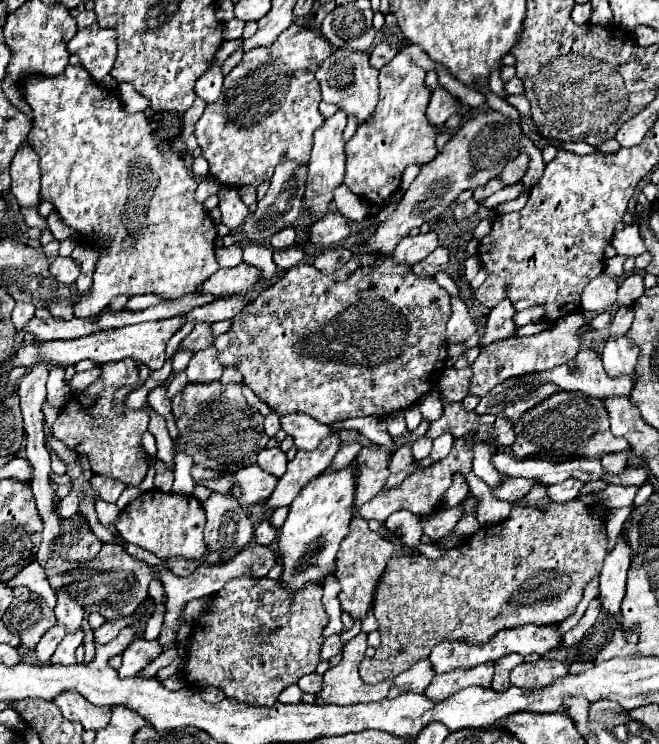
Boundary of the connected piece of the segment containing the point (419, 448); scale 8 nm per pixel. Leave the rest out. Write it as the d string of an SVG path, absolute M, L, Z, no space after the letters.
M421 436L419 440L415 440L415 442L411 444L413 456L429 456L429 452L431 452L431 442L433 442L433 440L429 440L427 436Z

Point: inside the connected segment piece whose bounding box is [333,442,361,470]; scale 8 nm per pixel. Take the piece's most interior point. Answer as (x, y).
(347, 454)

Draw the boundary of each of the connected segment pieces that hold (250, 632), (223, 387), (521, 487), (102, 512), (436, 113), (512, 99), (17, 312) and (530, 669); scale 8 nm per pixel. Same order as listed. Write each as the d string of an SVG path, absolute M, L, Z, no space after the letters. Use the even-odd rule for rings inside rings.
M241 576L229 580L223 590L207 602L203 616L193 624L187 662L183 668L185 680L193 688L215 686L221 688L227 698L271 708L283 688L297 684L301 676L315 672L317 664L321 662L319 656L323 644L323 628L329 622L327 612L321 604L321 596L321 584L305 584L301 592L285 592L285 588L281 588L281 584L271 578Z
M221 380L209 382L209 384L187 384L179 394L173 396L173 416L177 418L179 428L179 446L175 444L175 452L183 448L195 464L201 464L205 468L213 470L227 470L237 472L245 466L255 464L257 454L267 446L269 436L265 434L265 418L259 414L257 408L251 408L241 392L241 384L223 384Z
M507 478L497 490L493 490L493 496L501 498L501 500L509 500L515 502L519 498L523 498L529 488L533 488L537 482L535 480L521 480L521 478Z
M97 500L95 502L95 510L97 510L97 516L99 516L99 520L101 520L101 524L105 526L105 528L109 528L111 532L115 532L115 528L111 526L115 520L117 520L117 514L119 514L119 508L115 506L115 504L109 504L109 502L105 502L105 500Z
M437 86L433 90L433 96L431 96L431 102L429 102L429 108L427 108L427 118L433 126L439 126L443 128L443 124L447 122L447 118L451 114L455 114L457 110L457 98L453 94L449 94L445 88Z
M506 95L506 101L513 105L514 107L517 108L517 110L522 113L525 114L526 116L530 116L531 112L530 112L530 104L529 101L527 100L527 98L525 98L525 96L522 95Z
M17 302L15 310L13 310L11 320L13 320L13 324L15 324L15 328L17 328L17 330L23 330L23 328L25 328L25 324L27 324L33 316L35 316L35 306L33 306L33 304Z
M541 658L537 662L531 664L519 664L513 672L511 672L511 684L517 688L541 688L541 686L549 686L555 678L567 676L569 670L565 664L557 662L557 660L547 660Z

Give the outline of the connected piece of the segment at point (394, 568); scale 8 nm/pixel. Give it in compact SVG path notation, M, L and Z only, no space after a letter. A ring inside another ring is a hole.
M537 484L523 498L531 502L531 506L517 504L507 520L495 526L479 528L469 538L469 542L459 548L447 550L437 560L429 560L423 554L413 554L391 558L387 562L373 604L373 612L379 622L381 644L373 660L363 658L359 664L359 674L363 682L377 684L395 678L417 660L429 658L433 646L445 640L487 644L499 630L517 628L525 624L559 624L575 612L583 596L585 584L595 576L595 572L601 570L601 564L607 554L605 520L595 516L593 508L581 504L581 500L577 498L563 504L551 502L545 490L547 486ZM535 502L543 502L545 506L549 506L549 510L537 510L533 506Z

